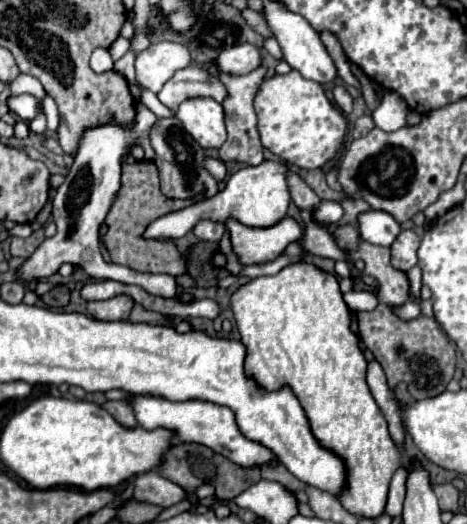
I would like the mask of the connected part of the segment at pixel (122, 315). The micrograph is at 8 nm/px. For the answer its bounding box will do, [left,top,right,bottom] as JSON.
[87,298,133,322]

